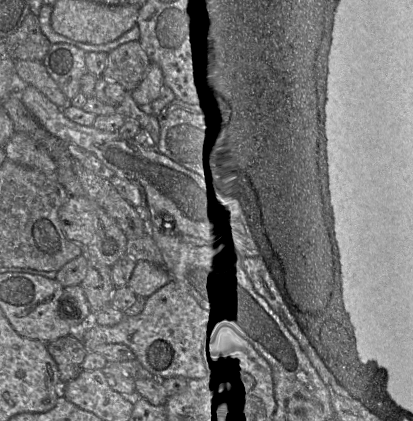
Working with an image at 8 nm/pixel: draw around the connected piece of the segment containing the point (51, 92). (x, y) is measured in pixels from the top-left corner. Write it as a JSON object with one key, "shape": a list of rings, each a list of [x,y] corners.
{"shape":[[[16,61],[16,71],[24,82],[38,89],[57,107],[62,109],[69,104],[69,100],[50,77],[42,62]]]}

